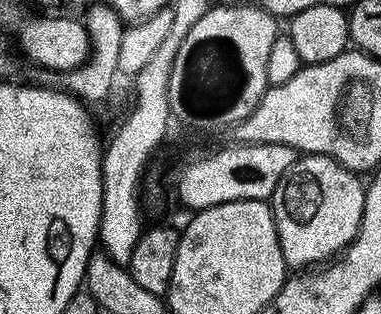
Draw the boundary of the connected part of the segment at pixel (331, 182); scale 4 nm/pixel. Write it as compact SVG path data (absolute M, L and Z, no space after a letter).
M316 153L300 156L281 183L277 183L269 202L288 266L302 271L322 265L342 253L357 235L364 203L364 182L350 169L332 157Z

